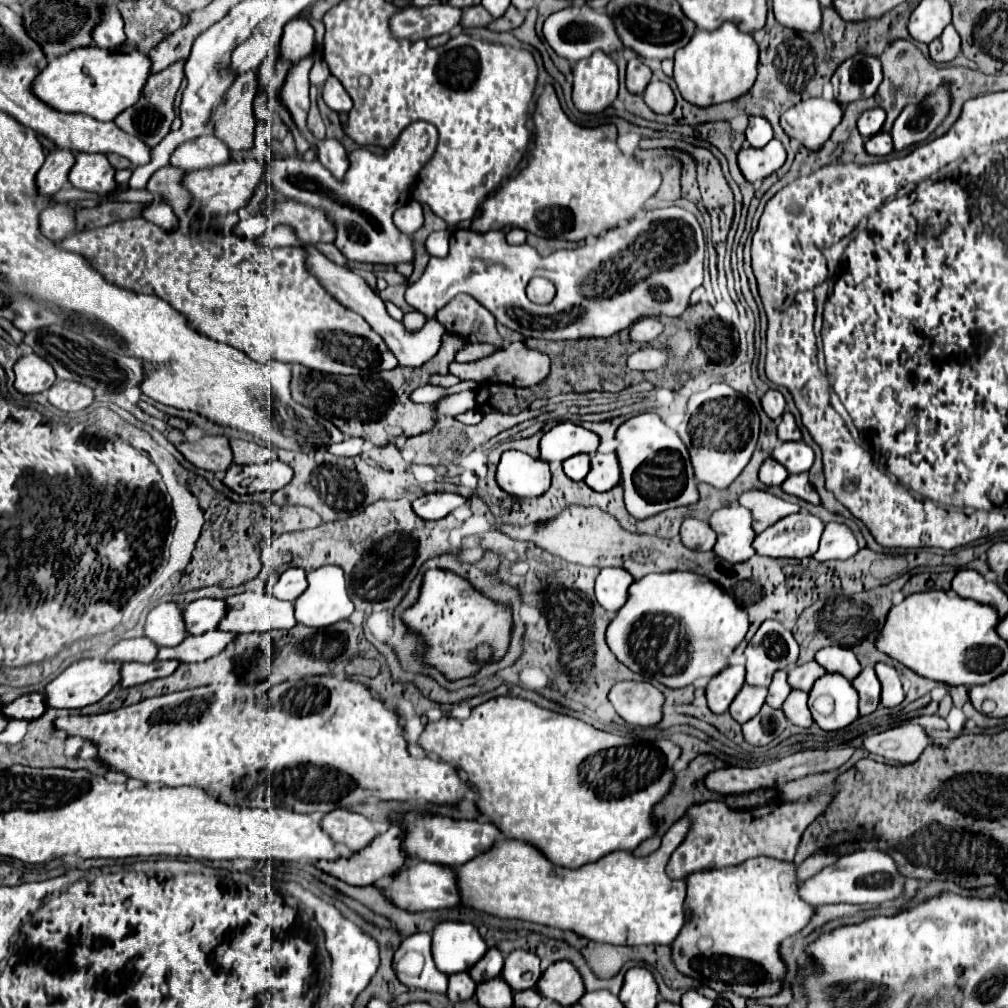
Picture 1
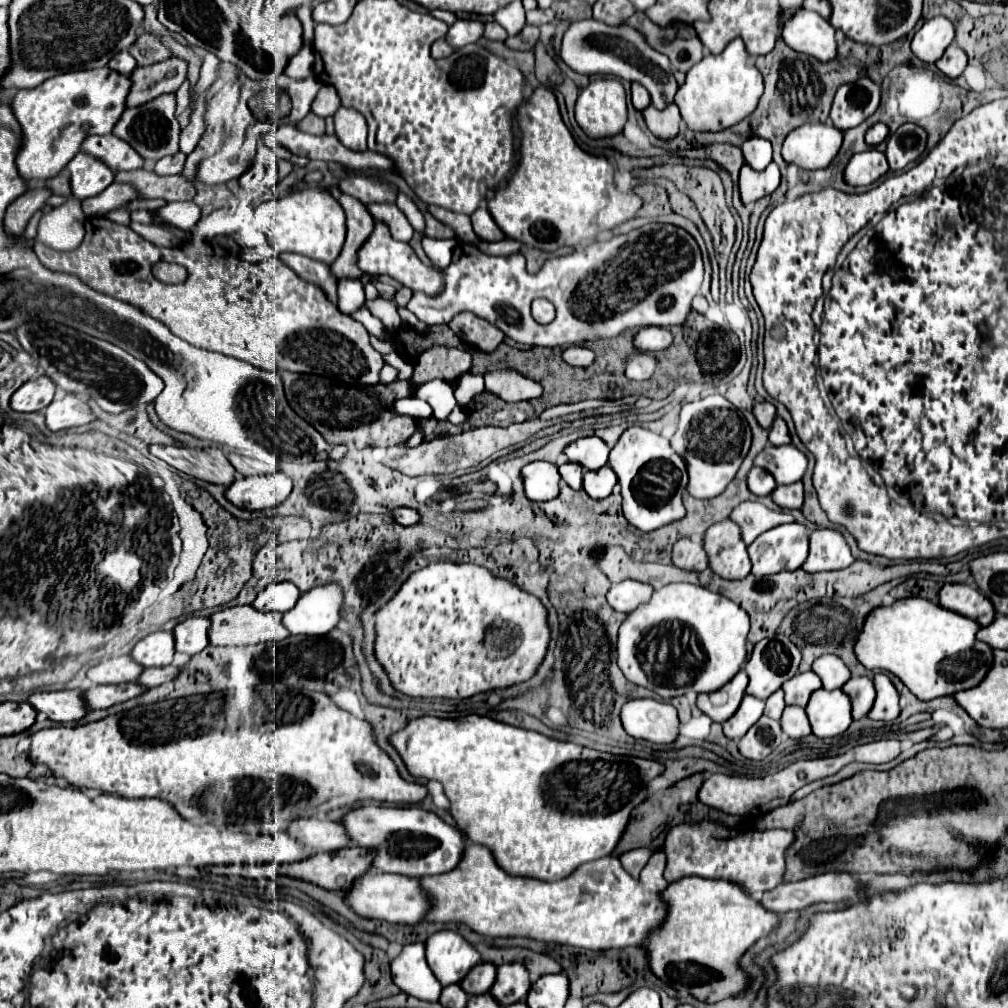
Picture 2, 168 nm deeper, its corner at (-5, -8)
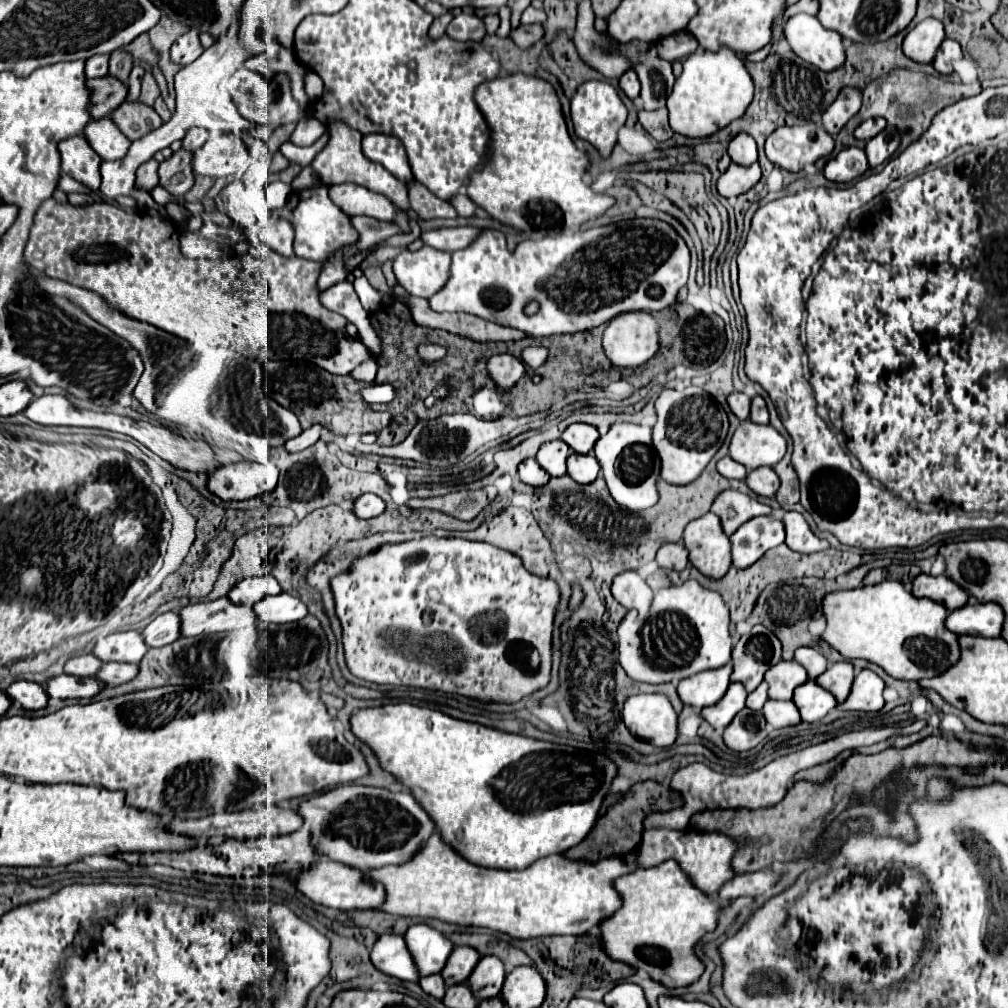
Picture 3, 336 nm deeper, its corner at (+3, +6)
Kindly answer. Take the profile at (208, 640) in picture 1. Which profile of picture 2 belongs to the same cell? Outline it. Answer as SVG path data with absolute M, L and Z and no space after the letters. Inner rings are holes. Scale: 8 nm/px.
M164 666L164 668L146 668L142 672L142 676L138 676L138 684L142 684L144 688L154 688L154 686L160 686L168 680L174 680L178 676L180 668L176 666Z

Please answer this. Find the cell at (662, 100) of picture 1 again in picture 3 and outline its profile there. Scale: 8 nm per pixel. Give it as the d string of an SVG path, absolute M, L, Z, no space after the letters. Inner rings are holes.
M658 108L658 110L652 110L652 112L640 110L638 120L648 130L648 134L654 136L656 140L668 140L674 134L670 124L668 124L668 110L666 108Z

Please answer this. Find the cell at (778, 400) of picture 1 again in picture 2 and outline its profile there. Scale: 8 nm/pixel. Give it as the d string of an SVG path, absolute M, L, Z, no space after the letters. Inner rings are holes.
M756 402L756 404L752 406L752 414L754 414L756 422L760 424L760 428L768 430L770 424L774 422L774 418L776 418L776 408L774 408L770 402L760 402L760 404Z

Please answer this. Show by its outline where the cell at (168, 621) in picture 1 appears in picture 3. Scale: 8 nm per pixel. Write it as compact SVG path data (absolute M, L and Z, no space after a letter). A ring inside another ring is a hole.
M140 630L116 632L100 638L94 646L94 654L104 662L134 662L138 664L148 652L146 640Z

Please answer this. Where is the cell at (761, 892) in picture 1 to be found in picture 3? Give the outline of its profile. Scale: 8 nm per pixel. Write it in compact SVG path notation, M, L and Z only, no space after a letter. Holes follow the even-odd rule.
M666 860L664 864L656 868L640 868L634 874L626 874L614 882L618 886L618 892L622 898L626 898L626 906L610 918L610 922L602 924L602 940L606 946L606 952L612 958L618 958L638 970L646 970L652 980L662 982L668 988L682 988L694 984L702 974L704 974L704 964L700 958L694 954L694 946L708 934L716 930L716 924L720 920L720 914L726 906L730 906L730 900L714 900L706 892L694 886L686 872L678 866L674 860Z

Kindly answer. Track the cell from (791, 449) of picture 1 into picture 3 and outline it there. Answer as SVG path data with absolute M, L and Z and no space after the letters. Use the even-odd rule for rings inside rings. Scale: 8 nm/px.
M750 420L742 422L732 436L730 456L754 470L760 466L774 466L786 454L786 438L772 426L760 426Z

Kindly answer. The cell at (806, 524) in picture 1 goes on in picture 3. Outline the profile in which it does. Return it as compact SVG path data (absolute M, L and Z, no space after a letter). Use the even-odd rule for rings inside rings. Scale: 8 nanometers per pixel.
M758 516L744 522L732 536L732 558L734 566L748 568L762 558L770 548L784 544L786 530L784 522L774 516Z

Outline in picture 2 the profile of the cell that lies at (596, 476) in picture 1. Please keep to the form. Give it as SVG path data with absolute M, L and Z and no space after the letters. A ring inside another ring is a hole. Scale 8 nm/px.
M604 466L594 472L586 470L584 480L582 480L582 488L588 492L590 498L606 498L606 496L610 496L616 482L618 482L616 474L608 466Z

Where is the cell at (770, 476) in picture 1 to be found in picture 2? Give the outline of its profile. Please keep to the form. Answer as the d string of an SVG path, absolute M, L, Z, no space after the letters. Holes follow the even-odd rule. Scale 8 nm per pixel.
M752 468L746 476L746 484L750 486L750 492L756 496L768 496L772 492L772 488L776 486L772 476L762 468Z

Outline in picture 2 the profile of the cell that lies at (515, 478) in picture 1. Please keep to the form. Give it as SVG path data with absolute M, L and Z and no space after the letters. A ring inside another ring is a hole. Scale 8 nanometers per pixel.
M532 462L522 470L526 496L534 502L552 500L560 492L558 468L550 462Z

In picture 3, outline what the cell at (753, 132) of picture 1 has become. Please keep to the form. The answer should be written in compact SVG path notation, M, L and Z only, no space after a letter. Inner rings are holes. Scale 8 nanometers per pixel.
M736 134L730 140L728 154L730 154L732 162L742 164L742 166L750 166L758 160L758 148L756 148L756 142L750 134Z

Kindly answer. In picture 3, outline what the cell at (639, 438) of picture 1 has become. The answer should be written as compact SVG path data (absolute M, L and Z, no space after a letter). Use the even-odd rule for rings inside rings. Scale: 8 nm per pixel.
M614 422L608 434L600 436L594 446L594 456L598 458L606 484L610 488L612 498L634 512L648 510L654 504L658 504L658 480L660 480L660 468L662 462L652 446L652 428L630 424L630 422Z

